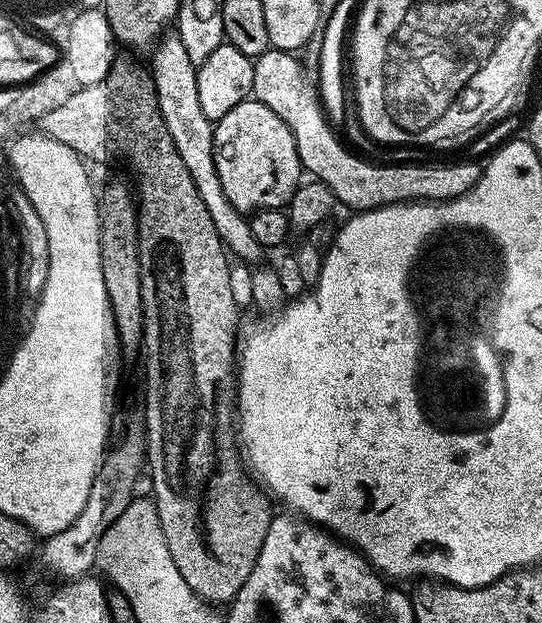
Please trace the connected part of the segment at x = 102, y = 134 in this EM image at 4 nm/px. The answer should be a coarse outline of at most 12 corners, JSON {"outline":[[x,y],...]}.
{"outline":[[117,55],[48,120],[136,175],[144,432],[178,574],[213,605],[274,515],[234,431],[230,256]]}

